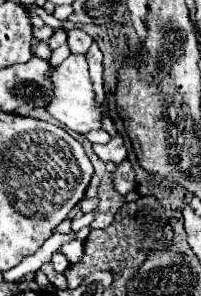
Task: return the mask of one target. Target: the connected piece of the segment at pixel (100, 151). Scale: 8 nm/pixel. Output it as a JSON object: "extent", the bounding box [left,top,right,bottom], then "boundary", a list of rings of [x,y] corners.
{"extent":[93,135,127,163],"boundary":[[[115,135],[109,143],[105,145],[93,145],[93,151],[95,155],[101,159],[101,161],[111,161],[111,163],[121,163],[125,157],[127,157],[127,151],[125,151],[125,145],[123,145],[123,139],[119,135]]]}

